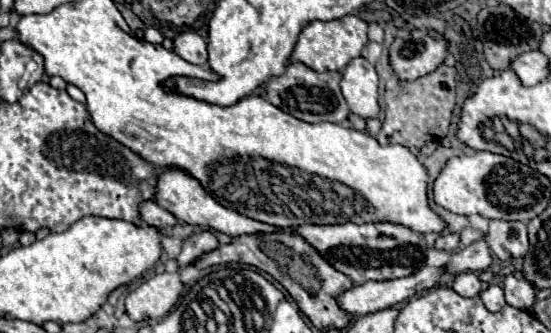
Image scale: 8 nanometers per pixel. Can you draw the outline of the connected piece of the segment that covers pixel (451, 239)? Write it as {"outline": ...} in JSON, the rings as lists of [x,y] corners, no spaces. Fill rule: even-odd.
{"outline":[[[442,233],[436,239],[436,249],[440,249],[440,251],[454,251],[454,249],[458,249],[458,241],[460,241],[458,233]]]}

